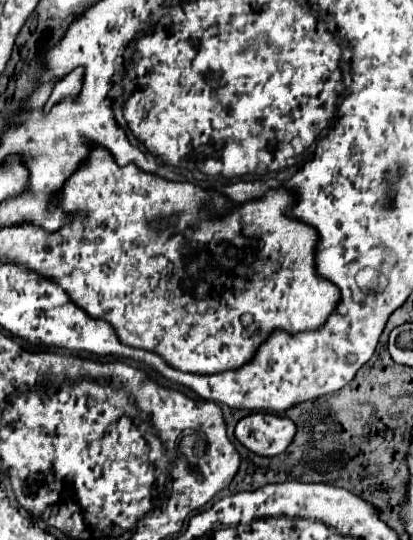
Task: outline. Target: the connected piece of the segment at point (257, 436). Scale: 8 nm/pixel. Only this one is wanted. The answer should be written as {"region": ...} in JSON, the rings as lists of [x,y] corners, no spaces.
{"region":[[[251,413],[237,423],[237,439],[253,453],[273,457],[283,453],[295,437],[295,423],[289,417]]]}

